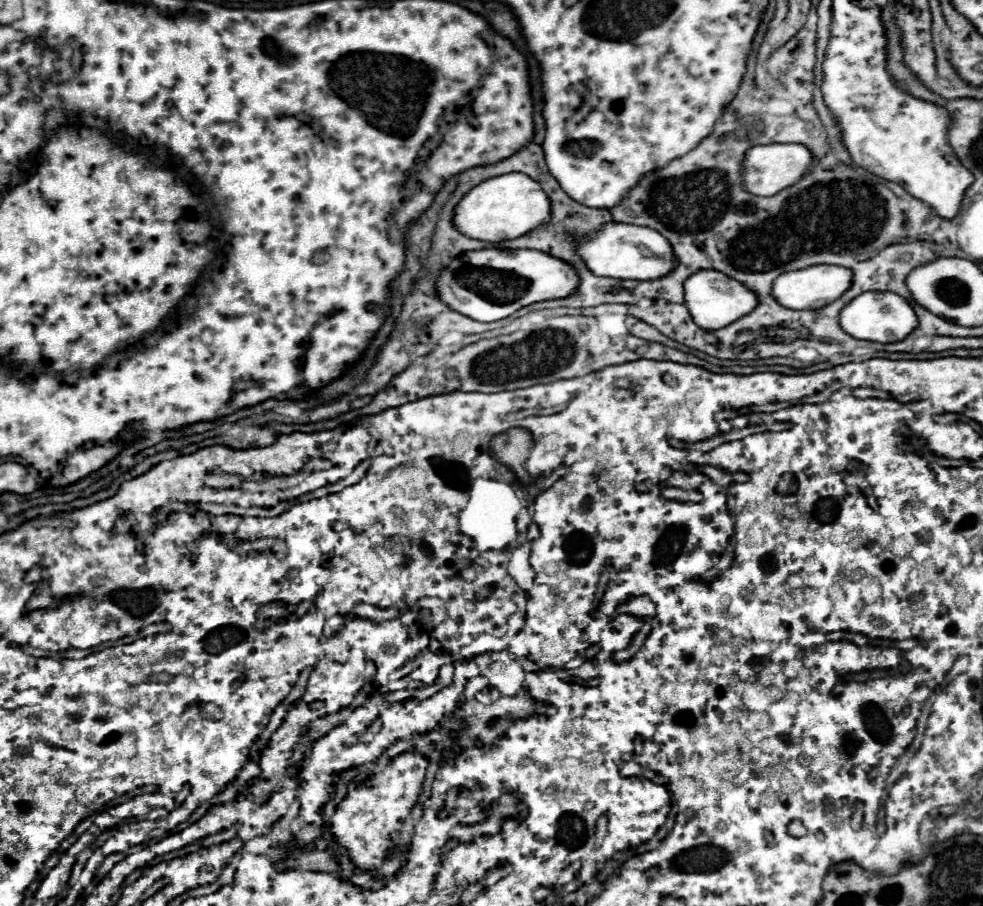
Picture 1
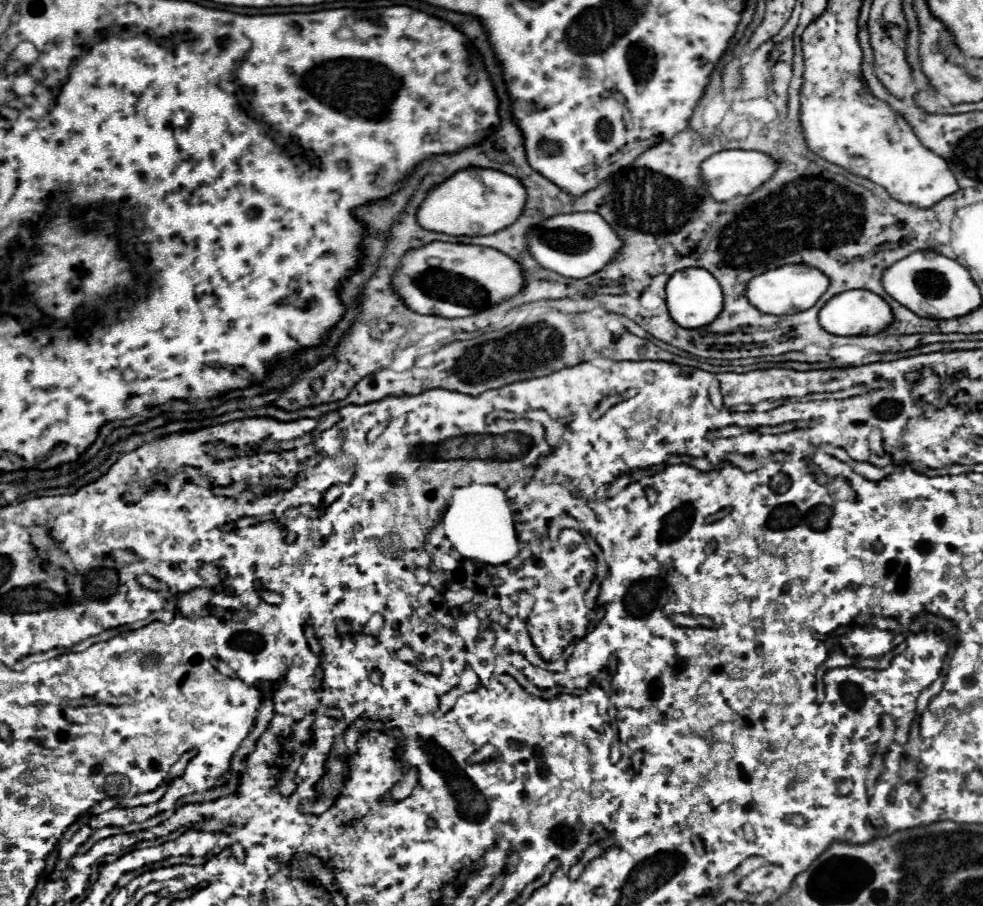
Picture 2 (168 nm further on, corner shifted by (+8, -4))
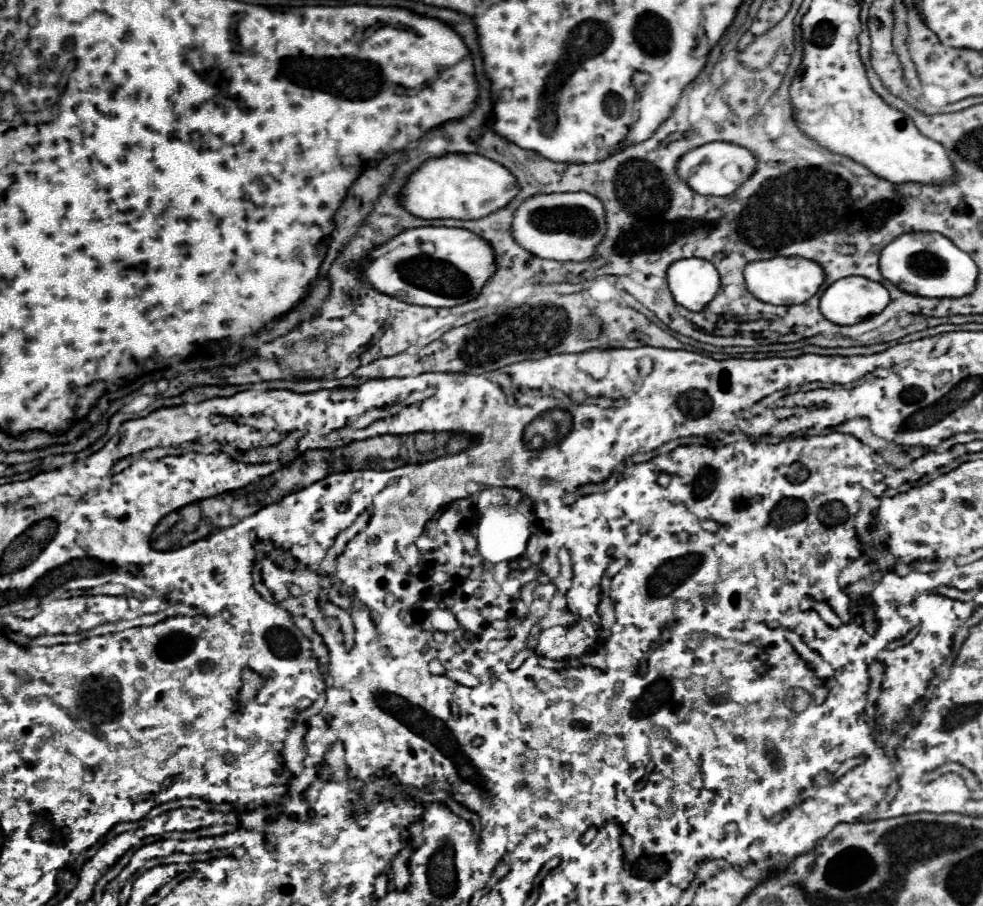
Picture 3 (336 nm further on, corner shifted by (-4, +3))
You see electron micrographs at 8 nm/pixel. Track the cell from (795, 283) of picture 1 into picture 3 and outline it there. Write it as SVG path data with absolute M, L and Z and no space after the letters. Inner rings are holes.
M774 257L766 261L754 261L744 269L744 279L748 291L772 305L798 305L806 303L810 297L818 293L818 289L824 283L824 269L818 263L812 263L804 257Z

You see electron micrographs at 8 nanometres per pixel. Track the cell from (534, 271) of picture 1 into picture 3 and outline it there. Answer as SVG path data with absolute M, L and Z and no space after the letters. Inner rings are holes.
M420 227L404 231L390 243L376 247L370 259L360 265L364 279L378 291L398 297L412 305L454 307L476 299L484 283L496 273L496 251L486 239L456 227ZM432 243L434 253L426 253L422 245Z

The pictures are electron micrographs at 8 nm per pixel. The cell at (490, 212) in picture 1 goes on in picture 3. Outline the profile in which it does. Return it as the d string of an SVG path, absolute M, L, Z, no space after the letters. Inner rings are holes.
M450 153L426 161L410 175L402 189L402 205L422 219L482 219L508 207L516 191L520 191L520 187L516 187L516 179L512 179L512 173L504 165L474 153Z

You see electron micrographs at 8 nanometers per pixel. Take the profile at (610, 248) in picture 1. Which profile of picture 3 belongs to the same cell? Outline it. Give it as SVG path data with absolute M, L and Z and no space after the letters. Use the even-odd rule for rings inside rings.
M554 193L536 195L524 201L514 217L512 235L514 239L542 259L552 261L574 261L582 263L596 255L596 247L608 233L604 205L590 193Z

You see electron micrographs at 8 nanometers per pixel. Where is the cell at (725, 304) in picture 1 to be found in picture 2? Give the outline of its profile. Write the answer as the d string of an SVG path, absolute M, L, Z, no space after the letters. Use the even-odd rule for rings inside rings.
M686 268L670 276L666 284L666 306L674 322L682 328L700 328L716 320L716 314L722 310L722 290L718 280L704 268Z

